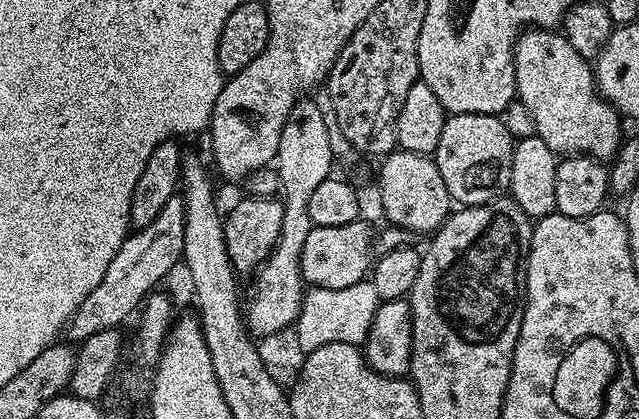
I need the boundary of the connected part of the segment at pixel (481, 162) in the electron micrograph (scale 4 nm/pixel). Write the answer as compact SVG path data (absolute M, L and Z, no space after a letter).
M456 113L448 116L445 127L441 127L441 143L437 143L433 160L437 171L441 171L441 179L445 179L445 187L449 191L452 202L460 206L484 205L502 197L511 187L511 168L516 142L505 131L502 116L489 113Z

